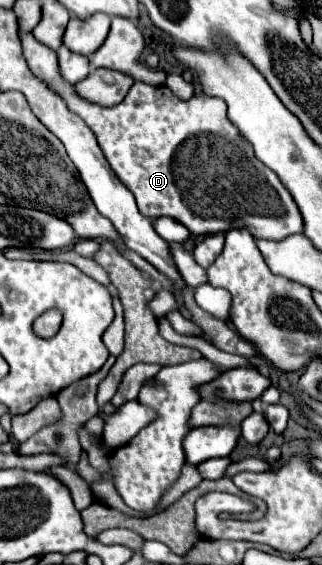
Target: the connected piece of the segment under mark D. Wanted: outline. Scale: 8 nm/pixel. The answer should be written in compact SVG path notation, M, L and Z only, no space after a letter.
M22 34L22 50L24 58L34 72L34 76L48 82L58 94L64 96L68 108L78 114L86 126L94 132L98 146L102 148L110 168L120 178L120 182L134 194L138 210L146 218L170 216L182 226L186 226L192 238L228 232L232 228L246 228L254 238L270 238L282 240L292 234L300 234L304 228L304 220L296 202L292 200L288 188L278 180L278 176L266 168L252 150L252 144L238 132L238 128L226 116L226 104L212 96L192 96L188 102L178 100L166 86L148 86L136 82L134 88L126 94L124 102L102 108L98 104L90 104L78 96L74 96L72 84L66 84L62 76L58 76L56 68L56 52L34 40L32 34Z

